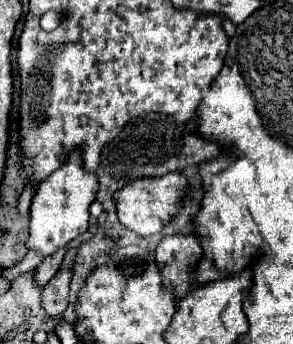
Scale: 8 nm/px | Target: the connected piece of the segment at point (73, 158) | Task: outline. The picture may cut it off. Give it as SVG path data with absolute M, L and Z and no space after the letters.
M74 149L66 163L62 163L60 169L50 173L38 189L32 199L30 207L30 239L28 239L28 249L42 251L44 255L54 253L56 249L68 245L76 235L88 231L88 219L90 219L90 205L96 199L96 193L100 189L98 183L98 173L90 173L82 167L82 153Z

